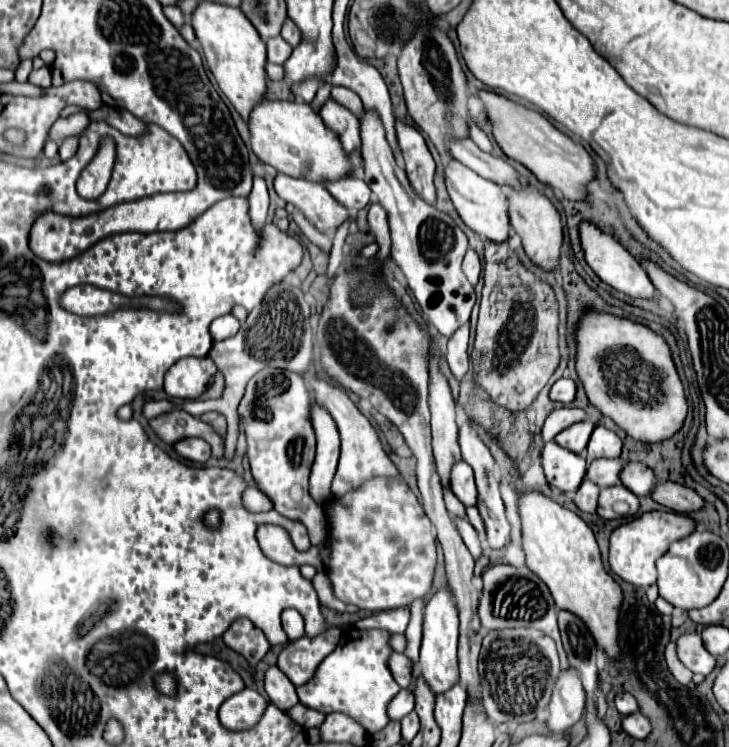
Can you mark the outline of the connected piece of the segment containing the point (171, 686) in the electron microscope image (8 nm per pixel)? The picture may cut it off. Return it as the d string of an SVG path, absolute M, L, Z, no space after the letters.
M160 674L160 676L158 676L158 690L160 690L162 694L172 696L174 690L176 690L176 682L174 682L174 678L172 678L170 674Z

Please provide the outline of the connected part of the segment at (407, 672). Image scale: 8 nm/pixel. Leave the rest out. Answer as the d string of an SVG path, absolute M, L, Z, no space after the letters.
M394 652L392 658L390 658L392 676L394 676L394 680L396 680L400 686L404 686L404 688L410 686L410 680L412 680L412 666L414 666L414 664L412 664L412 660L410 660L406 654Z

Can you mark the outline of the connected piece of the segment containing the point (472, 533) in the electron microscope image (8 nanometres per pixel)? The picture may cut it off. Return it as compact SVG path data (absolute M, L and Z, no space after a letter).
M456 518L454 524L456 524L456 528L458 528L466 548L472 552L472 556L475 559L479 558L482 555L482 546L480 546L480 540L472 524L466 522L466 520L460 520L460 518Z

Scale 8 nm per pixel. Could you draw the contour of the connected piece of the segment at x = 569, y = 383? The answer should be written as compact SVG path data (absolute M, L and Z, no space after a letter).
M560 378L550 388L550 400L554 400L554 402L568 404L574 400L574 394L576 394L576 384L570 378Z

